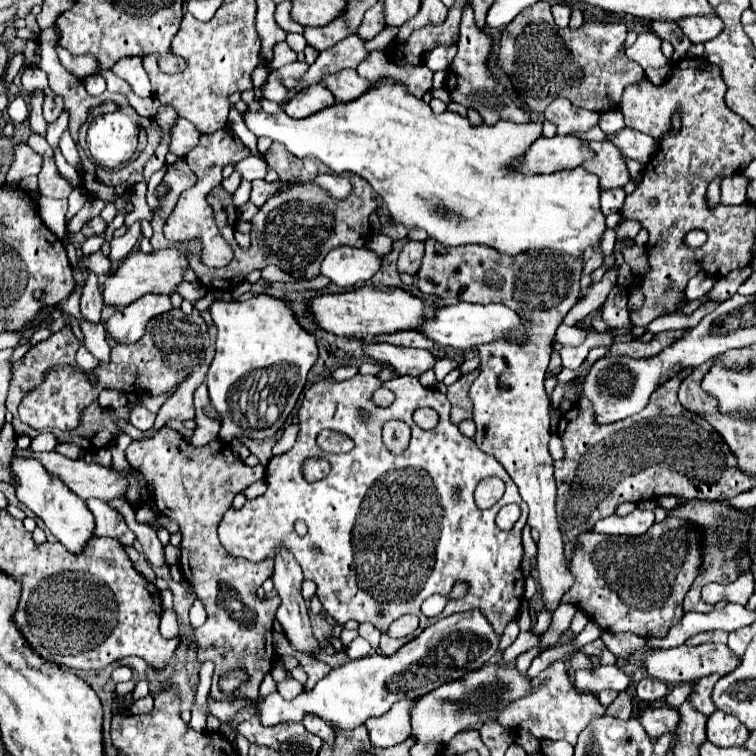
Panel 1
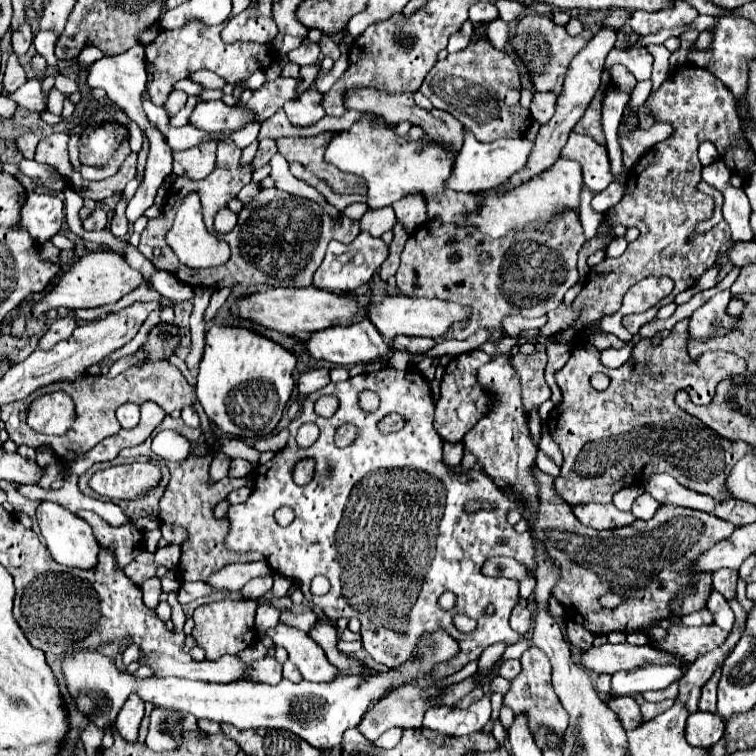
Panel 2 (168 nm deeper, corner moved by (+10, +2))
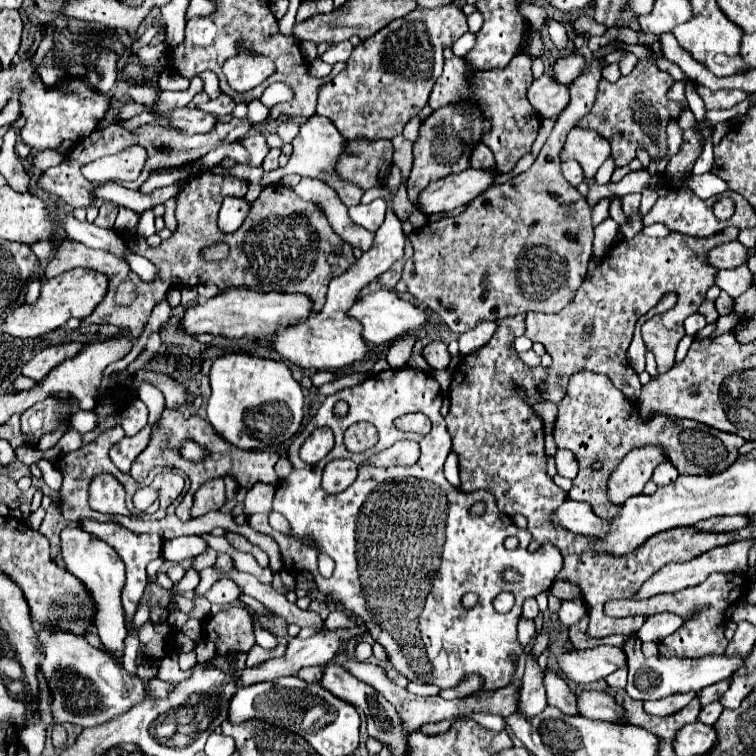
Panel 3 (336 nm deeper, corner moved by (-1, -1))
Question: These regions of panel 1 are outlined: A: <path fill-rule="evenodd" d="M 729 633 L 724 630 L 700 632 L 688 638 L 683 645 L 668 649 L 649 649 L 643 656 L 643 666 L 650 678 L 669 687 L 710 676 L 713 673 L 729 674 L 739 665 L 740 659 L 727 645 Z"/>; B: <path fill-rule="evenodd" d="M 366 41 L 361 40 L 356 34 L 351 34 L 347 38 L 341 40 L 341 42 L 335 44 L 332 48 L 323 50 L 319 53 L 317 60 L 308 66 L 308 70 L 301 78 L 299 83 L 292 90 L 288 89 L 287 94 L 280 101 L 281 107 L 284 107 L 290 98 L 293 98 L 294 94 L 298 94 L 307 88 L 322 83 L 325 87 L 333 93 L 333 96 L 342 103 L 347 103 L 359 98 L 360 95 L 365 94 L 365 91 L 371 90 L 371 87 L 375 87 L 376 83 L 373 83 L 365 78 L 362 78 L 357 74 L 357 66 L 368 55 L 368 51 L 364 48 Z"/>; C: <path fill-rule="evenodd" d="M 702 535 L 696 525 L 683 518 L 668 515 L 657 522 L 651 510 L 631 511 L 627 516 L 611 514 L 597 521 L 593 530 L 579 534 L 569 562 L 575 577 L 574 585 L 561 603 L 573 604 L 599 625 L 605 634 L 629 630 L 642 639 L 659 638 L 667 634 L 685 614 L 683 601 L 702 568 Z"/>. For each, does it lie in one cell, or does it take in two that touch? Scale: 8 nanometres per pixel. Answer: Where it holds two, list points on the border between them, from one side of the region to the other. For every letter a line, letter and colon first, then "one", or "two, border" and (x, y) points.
A: two, border (684, 643), (687, 645), (698, 645), (705, 642), (726, 644)
B: two, border (355, 69), (346, 67), (337, 70), (334, 73), (328, 74), (322, 82)
C: two, border (655, 520), (645, 533), (639, 535), (606, 534), (592, 530)

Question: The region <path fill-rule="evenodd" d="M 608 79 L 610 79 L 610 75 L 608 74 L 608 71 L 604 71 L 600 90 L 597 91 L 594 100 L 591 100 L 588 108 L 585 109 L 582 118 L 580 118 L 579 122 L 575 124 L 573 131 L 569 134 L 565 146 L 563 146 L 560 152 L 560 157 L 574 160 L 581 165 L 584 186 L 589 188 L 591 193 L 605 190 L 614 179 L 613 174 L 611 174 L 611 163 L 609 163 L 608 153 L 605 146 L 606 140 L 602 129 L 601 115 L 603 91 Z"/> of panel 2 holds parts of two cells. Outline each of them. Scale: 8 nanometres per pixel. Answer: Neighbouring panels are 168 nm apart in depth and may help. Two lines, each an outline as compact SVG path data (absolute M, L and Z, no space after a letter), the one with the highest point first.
M604 71L602 75L602 83L600 90L597 91L597 94L594 96L594 100L591 100L585 113L583 113L582 118L579 119L579 122L575 124L572 132L578 134L585 134L591 136L595 142L605 145L606 140L602 129L602 99L603 91L605 89L606 82L610 79L608 71Z
M571 132L560 157L581 165L584 186L591 193L601 192L613 182L606 146L595 142L591 136Z

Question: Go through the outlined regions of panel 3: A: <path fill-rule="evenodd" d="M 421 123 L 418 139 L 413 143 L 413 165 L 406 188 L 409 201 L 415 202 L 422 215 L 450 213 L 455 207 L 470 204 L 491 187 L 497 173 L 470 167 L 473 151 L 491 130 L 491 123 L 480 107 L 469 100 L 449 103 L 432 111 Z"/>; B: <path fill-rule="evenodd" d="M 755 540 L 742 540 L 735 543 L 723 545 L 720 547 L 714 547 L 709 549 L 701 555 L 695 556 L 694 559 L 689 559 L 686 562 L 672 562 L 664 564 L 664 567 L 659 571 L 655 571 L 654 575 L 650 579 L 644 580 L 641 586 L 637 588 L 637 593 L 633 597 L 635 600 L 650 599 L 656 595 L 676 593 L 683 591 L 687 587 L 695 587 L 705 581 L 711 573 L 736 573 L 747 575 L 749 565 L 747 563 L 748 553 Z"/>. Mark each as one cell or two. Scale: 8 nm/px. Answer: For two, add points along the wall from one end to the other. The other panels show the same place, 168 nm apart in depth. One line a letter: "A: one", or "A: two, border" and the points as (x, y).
A: two, border (470, 167), (433, 180), (416, 194), (415, 201)
B: one

